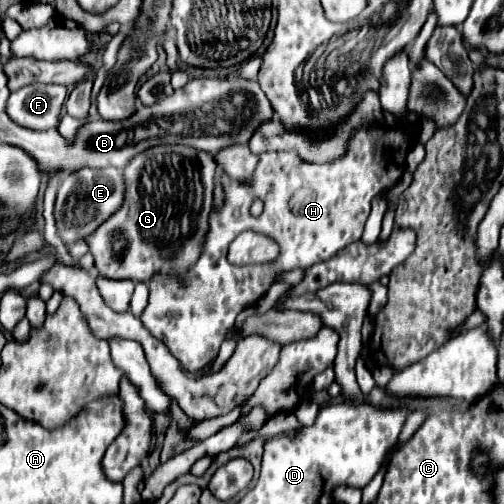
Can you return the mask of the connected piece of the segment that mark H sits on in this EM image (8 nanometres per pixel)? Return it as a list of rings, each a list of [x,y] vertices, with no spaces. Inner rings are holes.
[[[363,123],[351,133],[345,155],[325,165],[307,163],[293,151],[273,151],[261,153],[257,169],[247,181],[235,181],[219,173],[225,201],[221,207],[213,207],[209,215],[209,229],[197,263],[187,269],[183,279],[167,273],[155,273],[149,279],[149,305],[141,313],[141,323],[153,337],[167,345],[185,371],[197,373],[211,365],[227,329],[235,323],[243,305],[263,297],[281,273],[297,267],[313,267],[313,263],[327,261],[335,257],[341,247],[361,239],[363,225],[371,213],[371,201],[377,195],[385,195],[401,181],[405,153],[415,141],[411,139],[411,131],[415,131],[413,125],[405,131],[397,131]],[[255,199],[265,203],[263,215],[257,219],[249,215],[249,207]],[[243,231],[271,235],[281,249],[279,259],[263,267],[231,267],[227,249]]]

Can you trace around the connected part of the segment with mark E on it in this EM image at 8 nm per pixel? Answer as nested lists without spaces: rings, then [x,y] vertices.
[[[81,167],[67,175],[55,199],[55,227],[65,247],[91,235],[107,217],[111,217],[123,201],[123,171],[121,169],[91,169]]]

